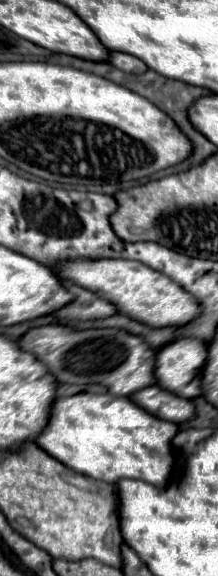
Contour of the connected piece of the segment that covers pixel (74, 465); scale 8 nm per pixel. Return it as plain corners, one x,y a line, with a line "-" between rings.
78,393
58,397
50,407
50,417
42,433
34,439
46,453
64,461
70,469
94,479
112,483
118,479
140,479
152,485
166,485
174,473
174,455
170,441
178,425
144,413
128,397

